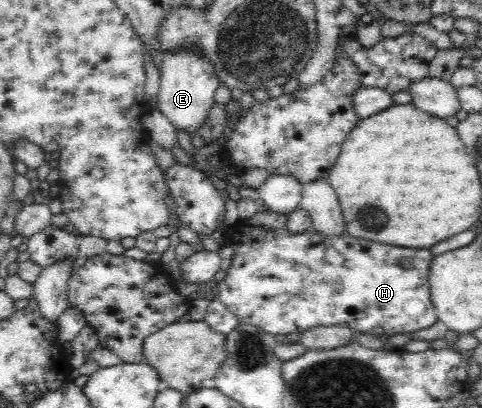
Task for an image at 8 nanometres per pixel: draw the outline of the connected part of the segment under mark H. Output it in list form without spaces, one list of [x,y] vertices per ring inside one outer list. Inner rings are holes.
[[[257,212],[249,219],[240,220],[233,226],[224,227],[222,229],[227,243],[233,245],[235,255],[233,255],[232,264],[227,269],[227,276],[223,281],[219,282],[215,292],[217,297],[225,304],[225,307],[238,317],[240,323],[254,325],[274,336],[302,332],[317,325],[335,325],[353,329],[358,333],[359,337],[365,335],[379,337],[383,333],[386,333],[388,336],[397,335],[397,333],[412,334],[413,332],[427,329],[438,322],[436,307],[432,304],[429,295],[428,275],[431,259],[433,259],[434,255],[431,254],[428,249],[409,249],[401,246],[387,245],[364,240],[363,238],[355,238],[346,233],[339,237],[323,238],[323,236],[317,234],[313,228],[309,228],[307,231],[300,234],[291,234],[291,232],[287,232],[287,228],[285,228],[285,221],[287,221],[286,214],[277,212]]]

